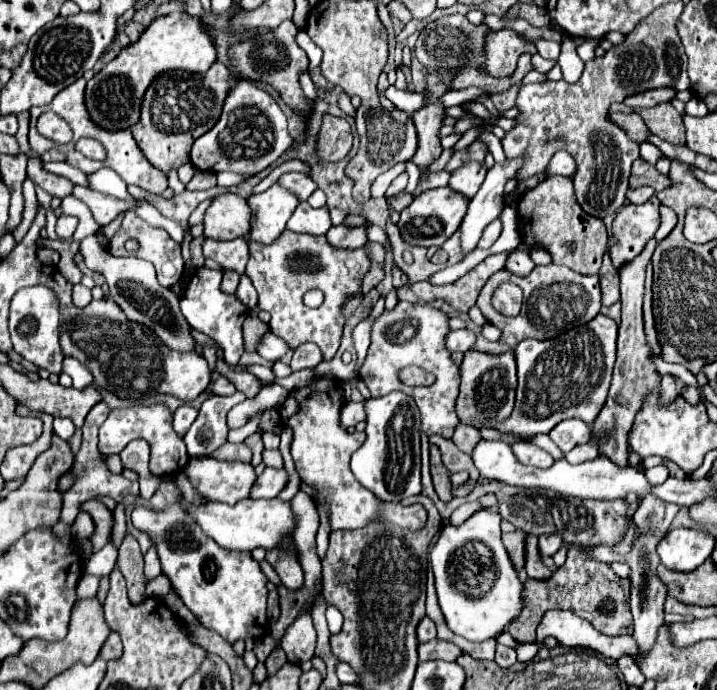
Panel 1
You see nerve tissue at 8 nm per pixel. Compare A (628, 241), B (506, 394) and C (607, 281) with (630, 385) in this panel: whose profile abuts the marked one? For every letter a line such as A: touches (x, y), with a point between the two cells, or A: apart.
A: touches (637, 253)
B: apart
C: touches (619, 285)

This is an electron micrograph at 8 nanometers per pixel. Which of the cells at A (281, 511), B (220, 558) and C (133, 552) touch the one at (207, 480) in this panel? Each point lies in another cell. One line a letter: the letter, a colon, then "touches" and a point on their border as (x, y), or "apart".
A: touches (227, 502)
B: apart
C: apart

